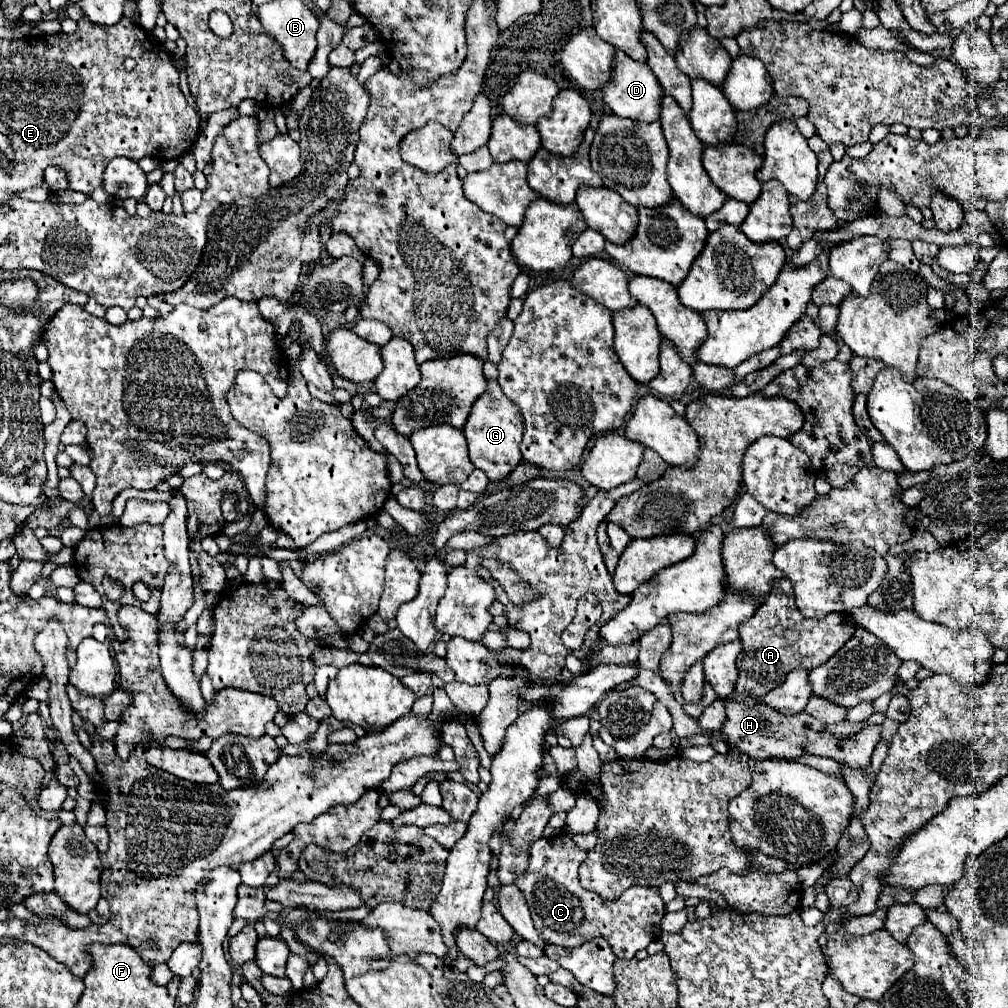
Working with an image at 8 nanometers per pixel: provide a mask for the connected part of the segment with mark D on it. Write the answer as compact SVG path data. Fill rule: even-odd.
M616 50L612 76L608 84L602 88L602 92L604 92L604 102L610 106L610 110L622 118L630 118L638 122L652 122L652 120L658 120L660 116L660 98L664 96L664 92L656 74L648 70L646 62L630 60L628 54L620 50Z

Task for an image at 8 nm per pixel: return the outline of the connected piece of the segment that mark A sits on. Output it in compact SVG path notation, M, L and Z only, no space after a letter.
M788 578L772 580L770 586L770 594L766 594L766 598L758 604L752 618L740 622L738 626L742 652L736 662L736 688L758 696L764 696L766 692L780 686L788 672L796 668L812 670L830 660L856 630L850 614L834 612L826 618L804 618L794 604L792 584L788 582Z

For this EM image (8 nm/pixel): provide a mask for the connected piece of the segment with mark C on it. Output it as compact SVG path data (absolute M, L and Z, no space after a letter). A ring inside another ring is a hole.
M556 834L540 838L530 848L530 866L516 878L516 886L526 898L534 928L548 944L576 948L594 938L604 937L619 959L630 960L638 950L644 950L660 936L666 902L662 900L658 886L632 886L614 902L584 890L578 884L578 866L584 862L586 854L588 852L578 848L570 836Z

